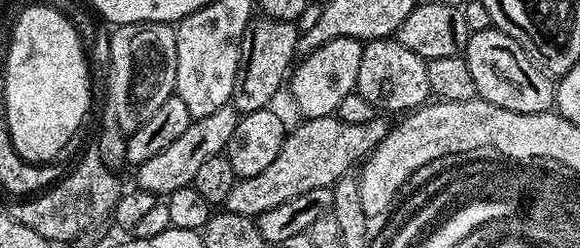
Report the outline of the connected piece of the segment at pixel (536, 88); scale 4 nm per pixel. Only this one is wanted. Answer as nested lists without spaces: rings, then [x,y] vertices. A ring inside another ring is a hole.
[[[498,30],[472,32],[466,44],[463,57],[471,76],[475,79],[477,97],[484,102],[507,108],[520,114],[543,114],[555,106],[555,82],[536,62],[507,36]]]

